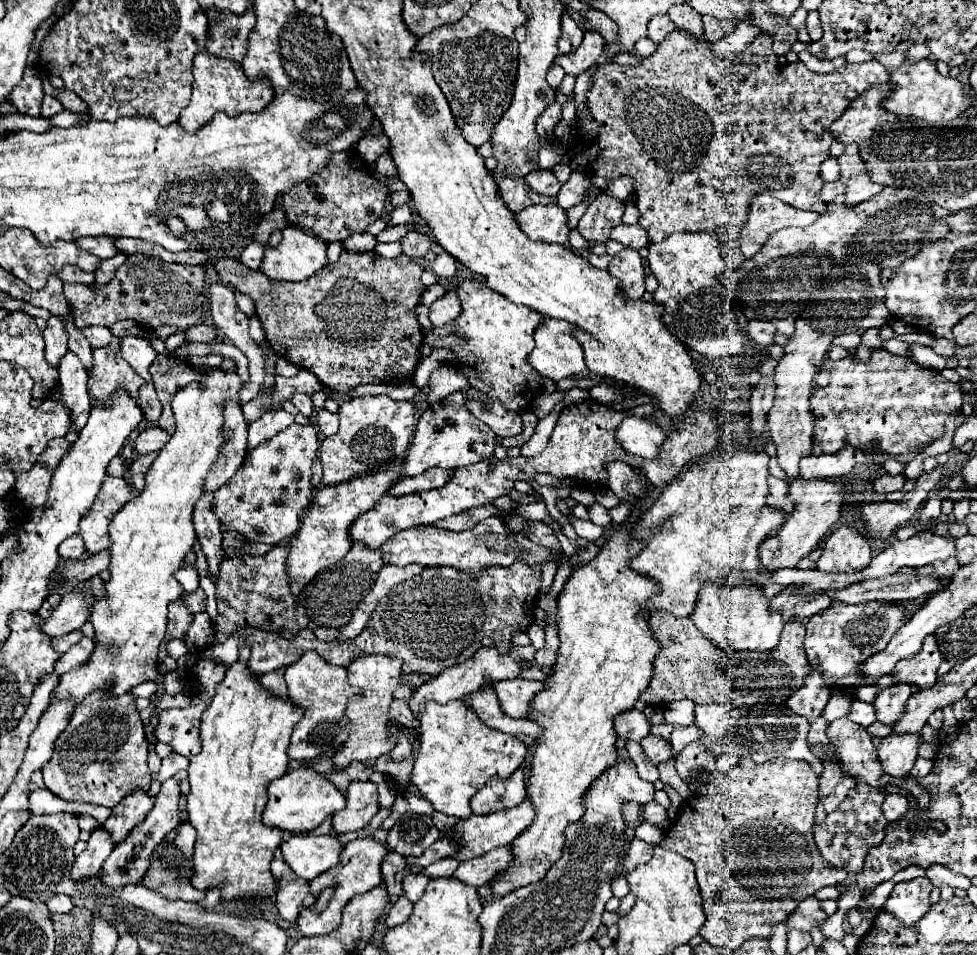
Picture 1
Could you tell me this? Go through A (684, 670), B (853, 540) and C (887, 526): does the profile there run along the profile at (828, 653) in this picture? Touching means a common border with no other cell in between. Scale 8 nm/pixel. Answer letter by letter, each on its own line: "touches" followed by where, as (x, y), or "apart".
A: touches (804, 648)
B: apart
C: apart

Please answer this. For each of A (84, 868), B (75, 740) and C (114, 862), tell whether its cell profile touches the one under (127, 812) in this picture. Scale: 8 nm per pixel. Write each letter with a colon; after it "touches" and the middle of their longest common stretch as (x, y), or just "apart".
A: touches (110, 832)
B: touches (129, 794)
C: touches (138, 822)

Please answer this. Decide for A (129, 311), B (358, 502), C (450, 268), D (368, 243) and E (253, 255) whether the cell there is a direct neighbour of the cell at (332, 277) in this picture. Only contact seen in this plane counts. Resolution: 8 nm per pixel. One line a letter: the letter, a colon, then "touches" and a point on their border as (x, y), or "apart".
A: touches (166, 261)
B: apart
C: touches (416, 264)
D: touches (359, 252)
E: touches (247, 266)

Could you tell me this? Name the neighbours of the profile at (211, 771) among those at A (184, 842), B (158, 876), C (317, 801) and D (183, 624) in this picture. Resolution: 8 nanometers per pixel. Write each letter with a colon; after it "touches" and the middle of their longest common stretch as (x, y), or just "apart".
A: touches (195, 837)
B: touches (193, 875)
C: touches (265, 806)
D: apart

